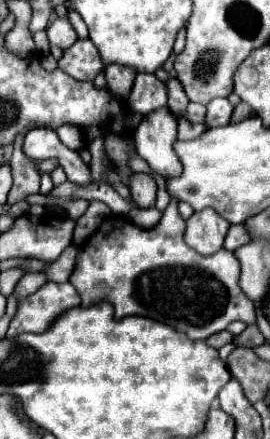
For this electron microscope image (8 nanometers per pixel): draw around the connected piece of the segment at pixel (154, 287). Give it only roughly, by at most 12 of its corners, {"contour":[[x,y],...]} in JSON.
{"contour":[[106,219],[70,275],[82,307],[208,339],[254,323],[238,259]]}

